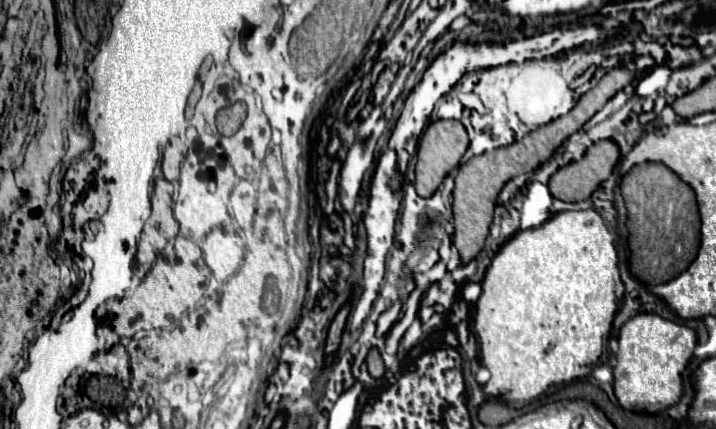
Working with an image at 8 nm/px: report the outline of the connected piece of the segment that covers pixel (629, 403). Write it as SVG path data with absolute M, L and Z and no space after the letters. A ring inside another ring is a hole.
M640 313L626 321L620 331L620 353L614 367L614 393L628 411L658 413L676 405L684 393L682 373L688 367L698 335L692 327L664 319L656 313Z

